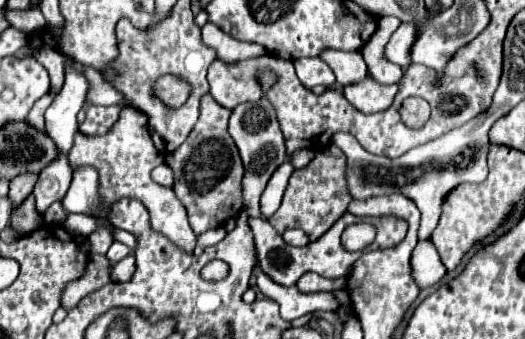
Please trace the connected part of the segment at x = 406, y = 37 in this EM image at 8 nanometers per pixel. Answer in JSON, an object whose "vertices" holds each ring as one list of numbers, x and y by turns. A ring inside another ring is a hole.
{"vertices":[[402,23,398,27,398,31,392,35,390,43,386,45,386,57,394,63,398,63,404,71,406,67,410,67,410,45,414,43,414,39,418,37,422,29,416,23]]}

